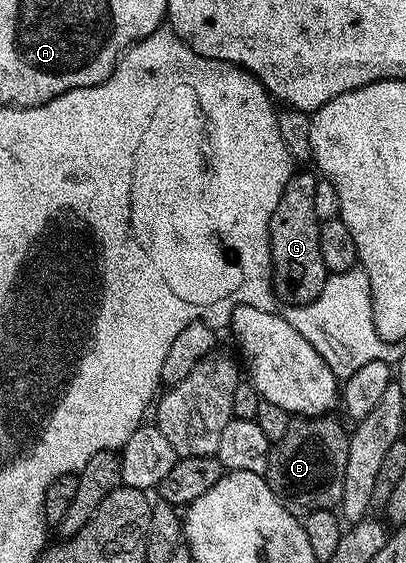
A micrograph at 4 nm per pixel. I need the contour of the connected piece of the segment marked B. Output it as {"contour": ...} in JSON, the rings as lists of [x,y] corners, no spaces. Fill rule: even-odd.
{"contour":[[[329,414],[314,418],[291,418],[287,432],[271,446],[266,484],[288,509],[288,513],[305,517],[317,511],[337,508],[344,493],[344,465],[348,465],[350,436]]]}

